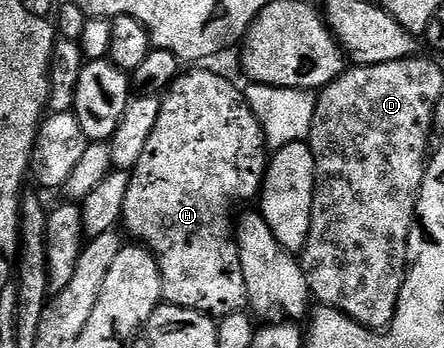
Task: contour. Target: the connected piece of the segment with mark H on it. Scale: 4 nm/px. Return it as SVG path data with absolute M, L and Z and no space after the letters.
M188 69L177 75L160 99L158 125L154 125L154 133L150 133L142 157L138 157L138 165L130 173L122 227L158 261L165 304L223 317L245 310L248 303L232 210L236 203L248 203L251 199L253 202L259 196L270 151L254 113L244 100L243 90L216 71L196 70L200 69Z

